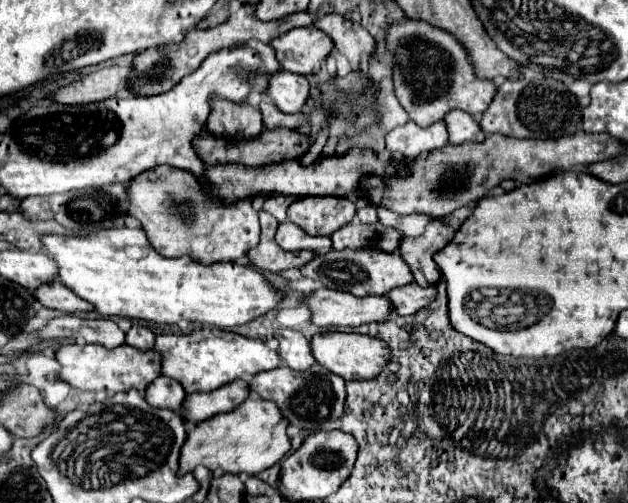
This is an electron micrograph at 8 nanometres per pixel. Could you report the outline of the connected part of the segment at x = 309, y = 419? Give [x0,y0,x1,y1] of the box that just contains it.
[248,363,344,433]

